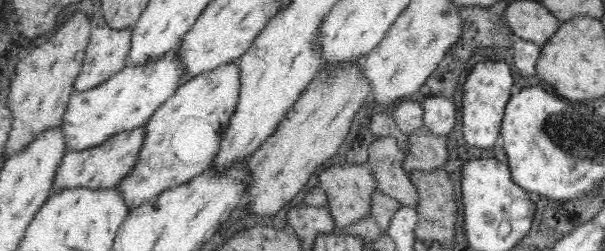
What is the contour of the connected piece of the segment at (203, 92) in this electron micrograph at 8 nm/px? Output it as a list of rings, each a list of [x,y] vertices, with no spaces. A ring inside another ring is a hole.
[[[237,61],[219,65],[208,72],[200,73],[177,87],[170,96],[148,120],[146,143],[143,144],[142,152],[134,170],[117,184],[125,197],[126,203],[131,209],[137,208],[151,197],[157,196],[164,190],[185,184],[192,177],[206,171],[211,166],[215,156],[222,146],[223,136],[230,124],[231,116],[235,114],[238,106],[240,88],[242,87],[242,72]]]

